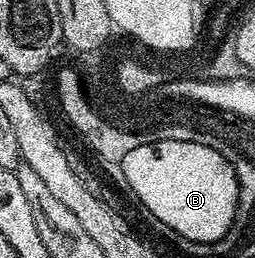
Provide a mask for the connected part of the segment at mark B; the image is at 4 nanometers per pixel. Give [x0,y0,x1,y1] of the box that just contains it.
[121,141,238,242]

